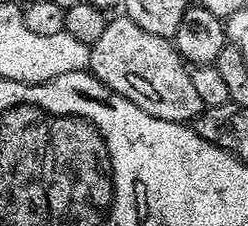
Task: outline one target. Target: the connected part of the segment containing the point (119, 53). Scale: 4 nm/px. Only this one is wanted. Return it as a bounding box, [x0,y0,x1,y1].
[88,19,205,124]

